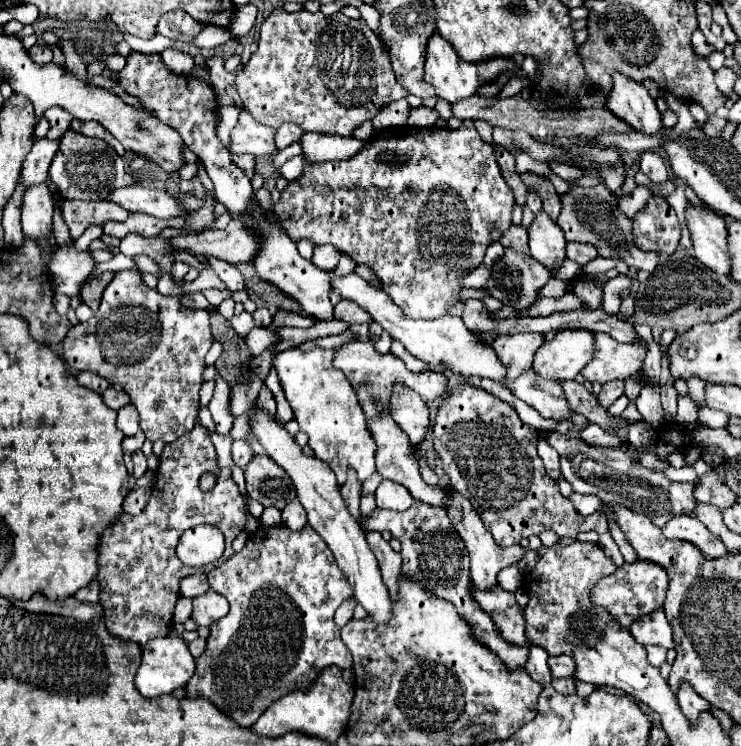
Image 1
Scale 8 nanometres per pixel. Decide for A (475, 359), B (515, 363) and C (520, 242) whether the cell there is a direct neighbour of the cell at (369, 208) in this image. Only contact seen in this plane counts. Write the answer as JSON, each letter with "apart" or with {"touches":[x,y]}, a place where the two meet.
{"A":{"touches":[403,310]},"B":"apart","C":{"touches":[504,231]}}

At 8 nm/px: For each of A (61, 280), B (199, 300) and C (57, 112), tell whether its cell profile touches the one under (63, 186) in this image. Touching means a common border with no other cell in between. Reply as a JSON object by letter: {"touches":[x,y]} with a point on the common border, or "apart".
{"A":"apart","B":"apart","C":{"touches":[63,133]}}

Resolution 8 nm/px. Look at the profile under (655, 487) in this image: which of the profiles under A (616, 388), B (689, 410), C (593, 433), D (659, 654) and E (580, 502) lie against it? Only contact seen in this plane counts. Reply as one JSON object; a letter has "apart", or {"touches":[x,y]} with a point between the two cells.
{"A":"apart","B":"apart","C":{"touches":[598,445]},"D":"apart","E":{"touches":[589,494]}}

